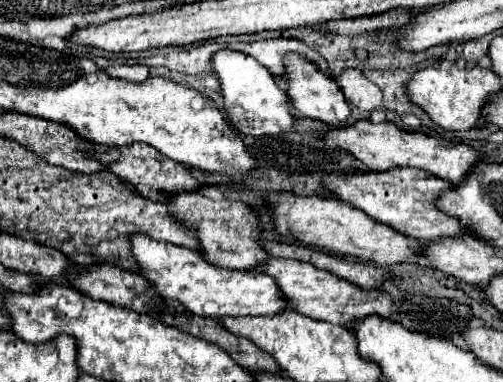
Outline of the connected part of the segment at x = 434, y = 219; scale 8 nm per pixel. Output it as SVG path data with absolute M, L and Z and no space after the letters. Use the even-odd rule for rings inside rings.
M395 167L395 171L359 173L351 175L351 179L331 175L331 179L327 179L327 187L345 203L351 203L353 207L365 211L369 217L387 223L399 233L419 241L437 241L445 237L461 237L463 233L467 233L467 229L461 225L457 217L447 215L437 207L437 199L443 193L451 191L453 185L443 179L437 179L427 171Z

